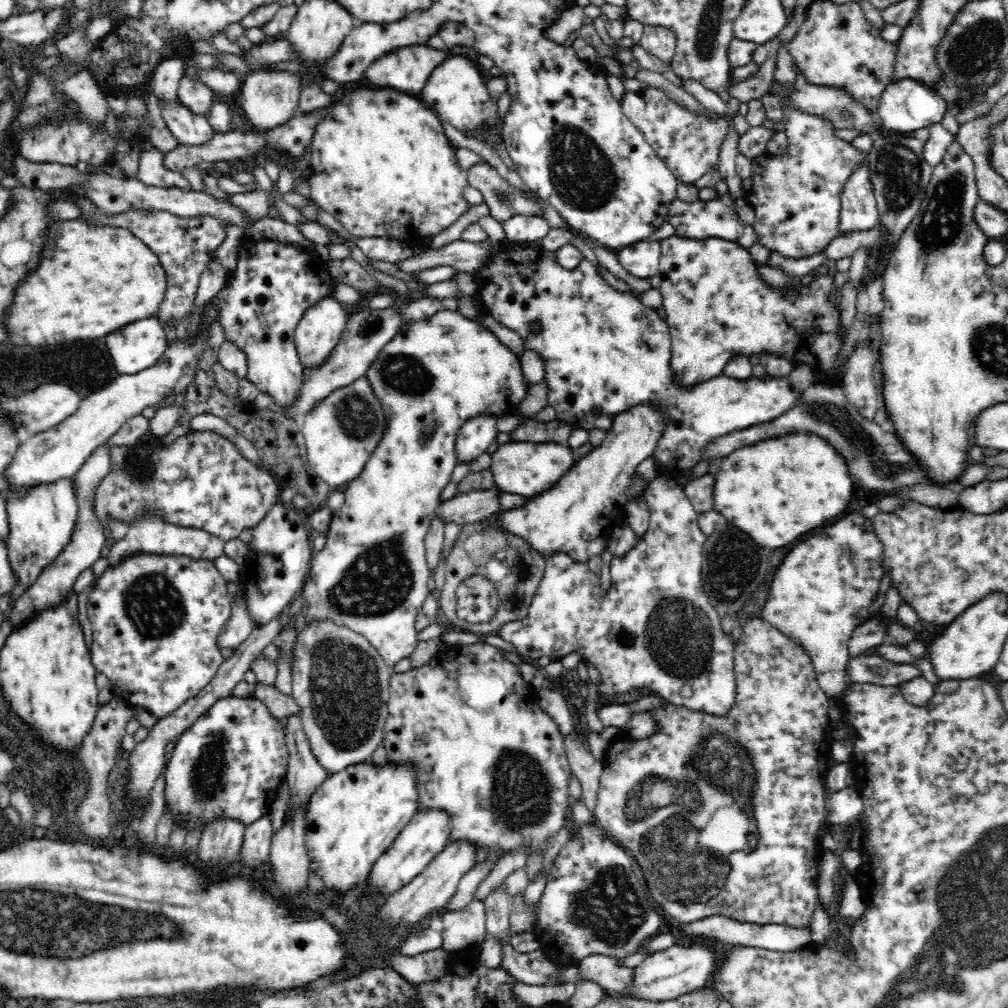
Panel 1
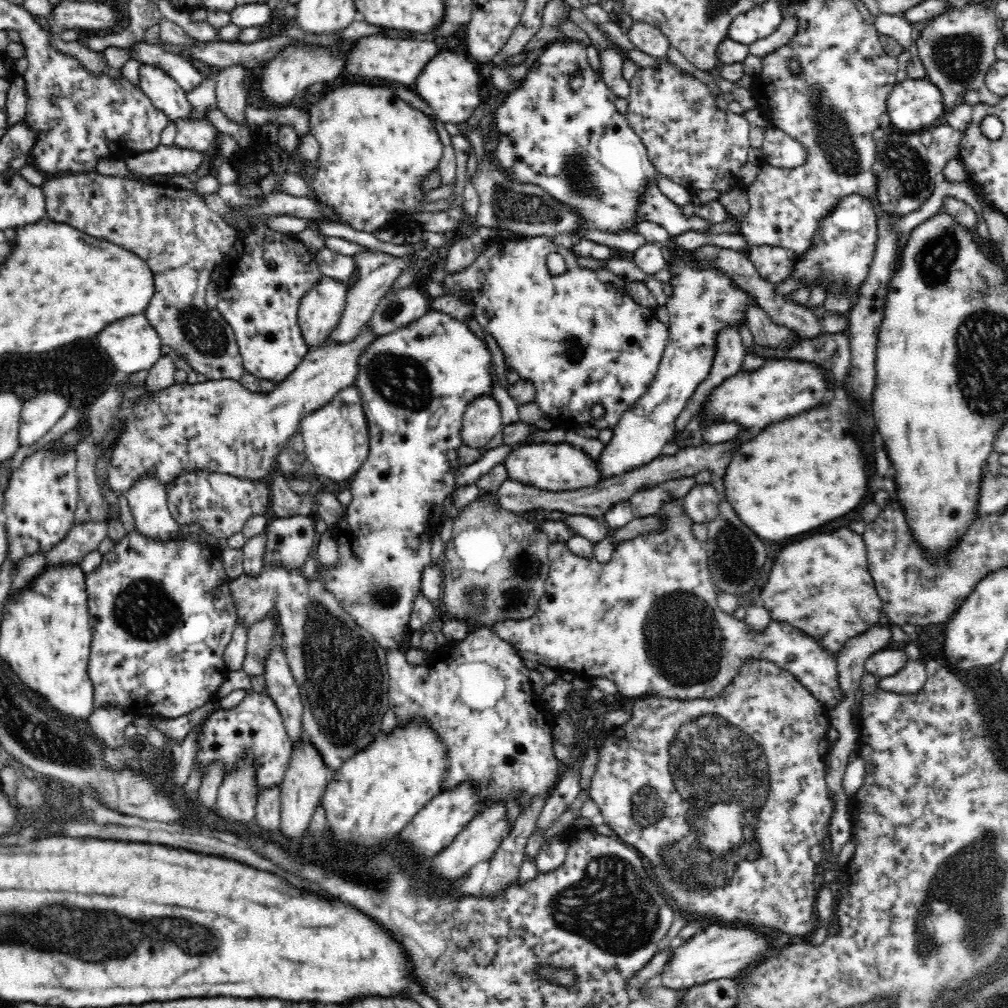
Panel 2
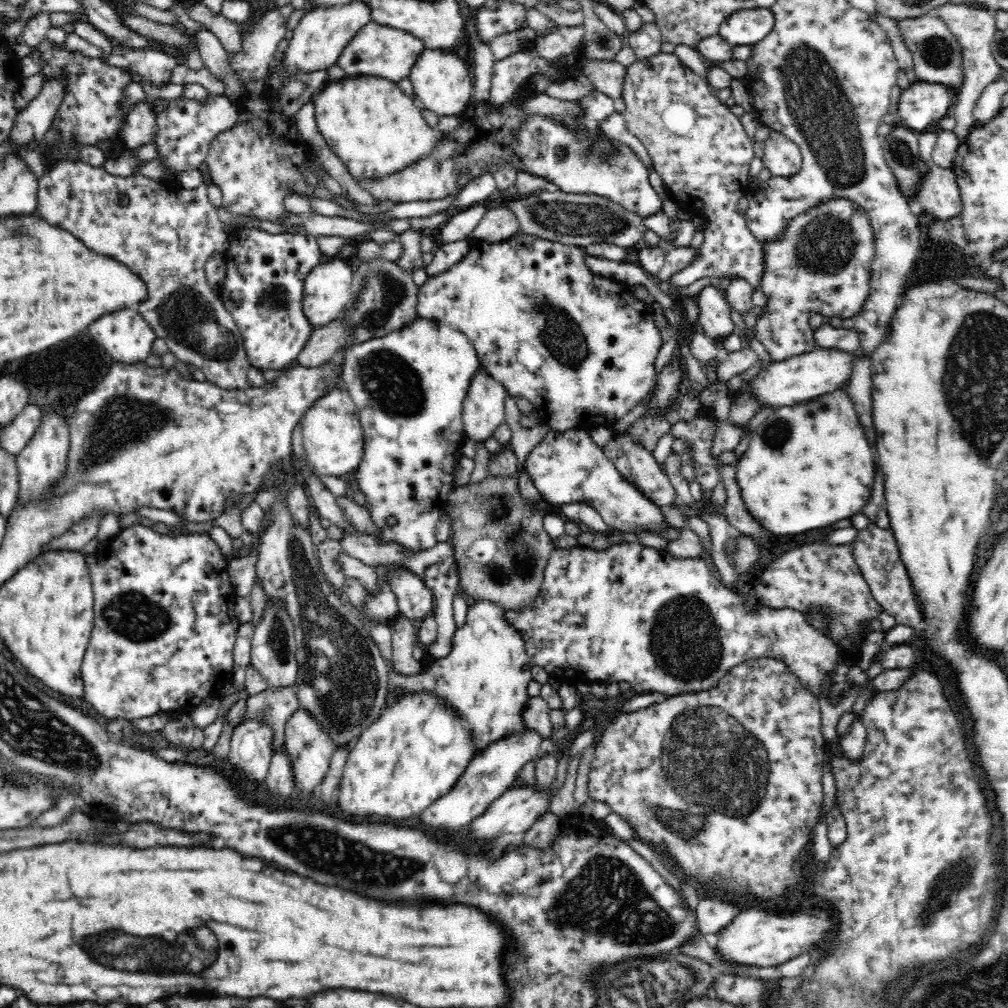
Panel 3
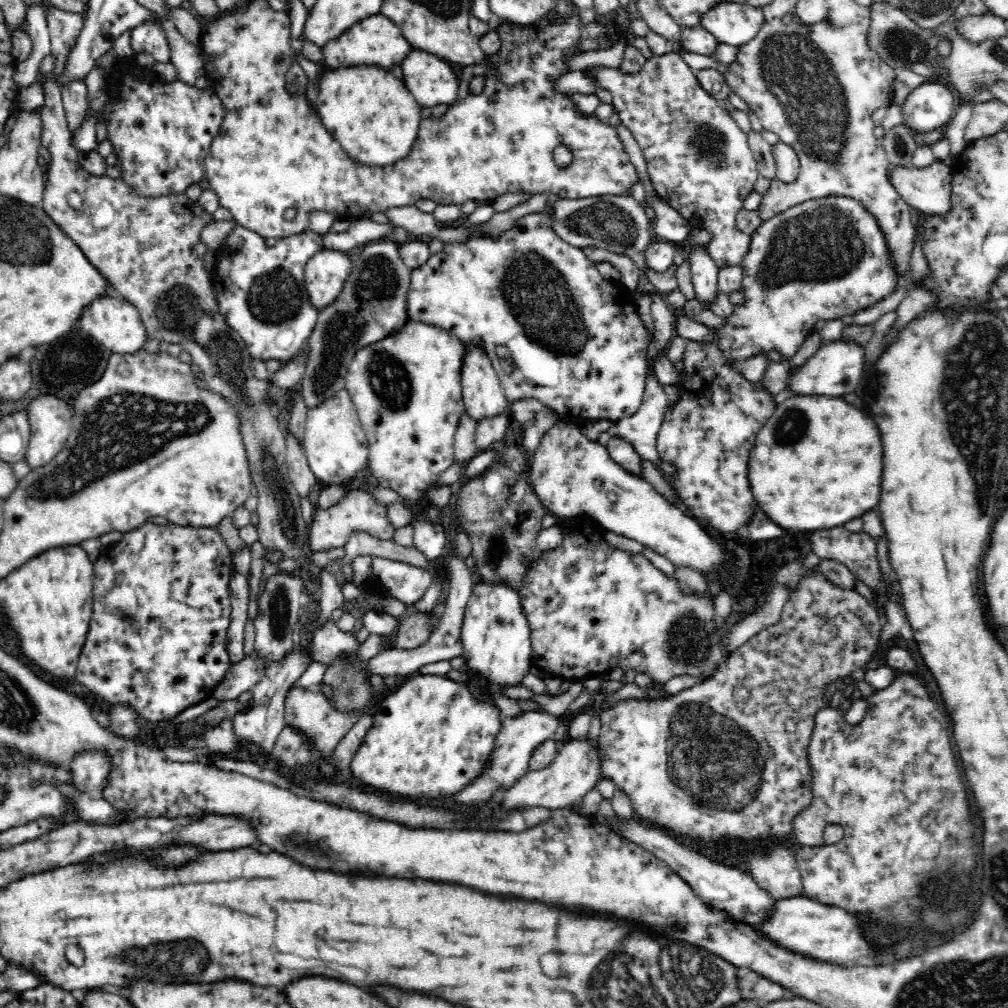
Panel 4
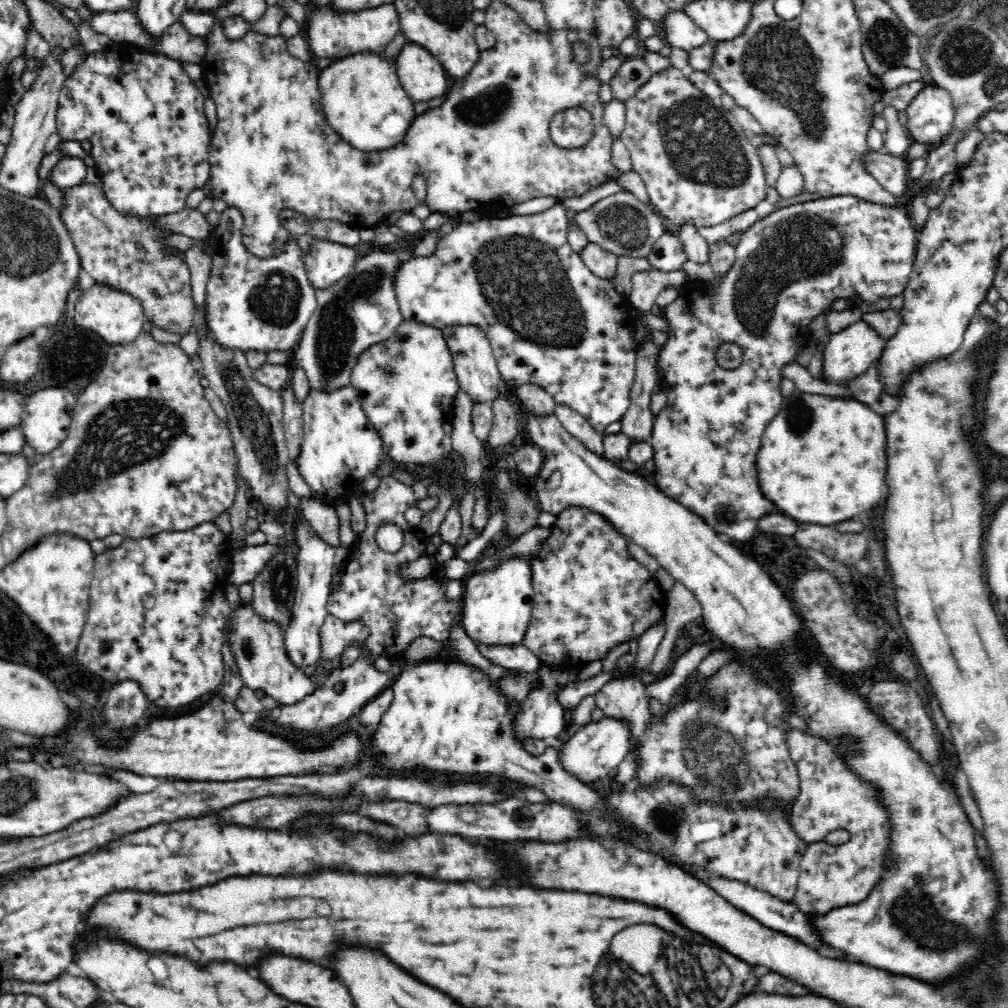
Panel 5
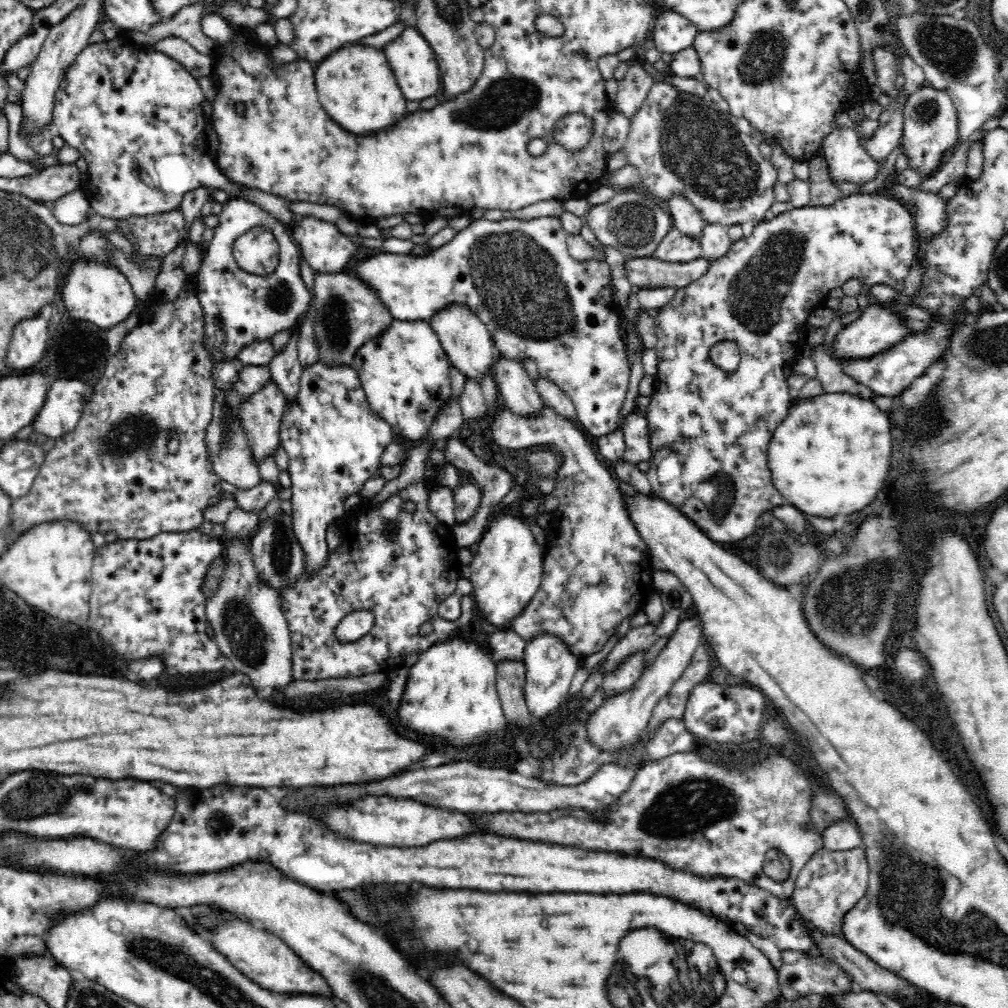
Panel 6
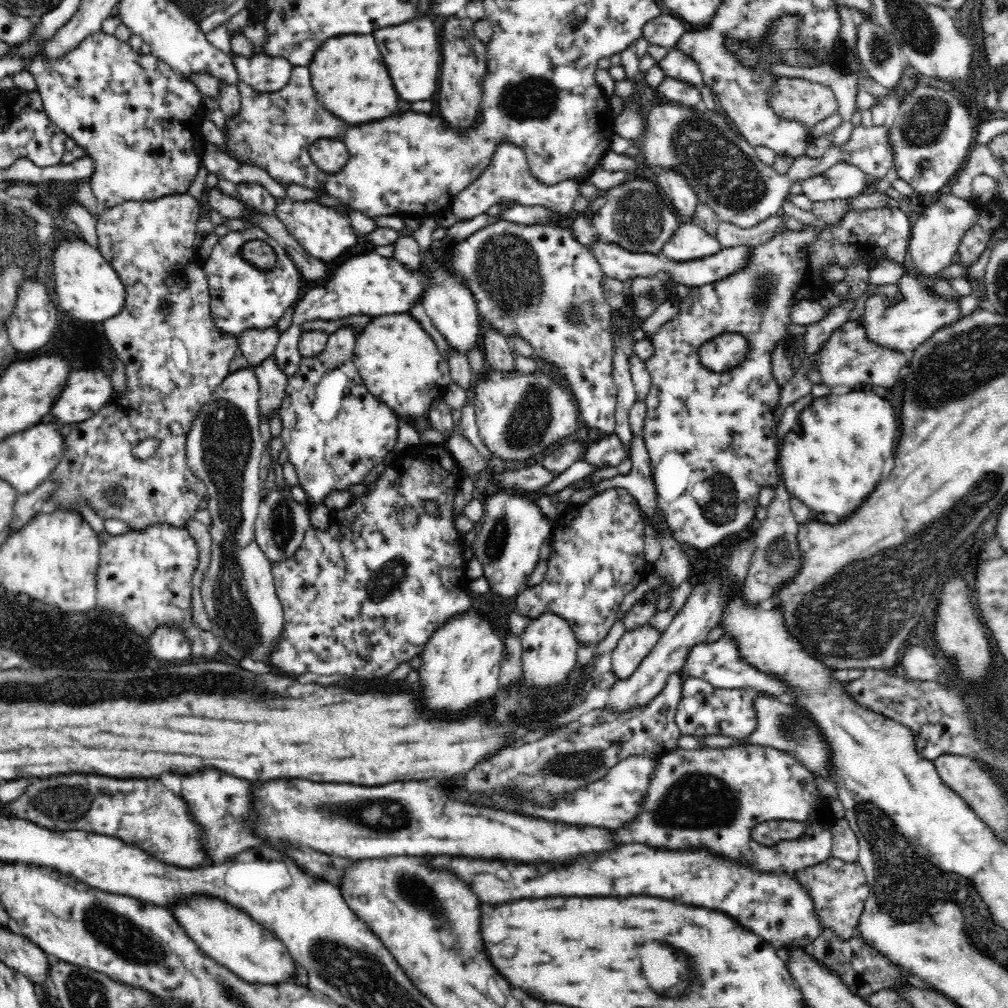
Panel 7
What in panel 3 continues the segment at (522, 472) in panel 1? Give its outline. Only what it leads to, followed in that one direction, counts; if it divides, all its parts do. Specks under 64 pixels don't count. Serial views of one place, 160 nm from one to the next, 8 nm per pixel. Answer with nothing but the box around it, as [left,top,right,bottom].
[525,428,684,543]

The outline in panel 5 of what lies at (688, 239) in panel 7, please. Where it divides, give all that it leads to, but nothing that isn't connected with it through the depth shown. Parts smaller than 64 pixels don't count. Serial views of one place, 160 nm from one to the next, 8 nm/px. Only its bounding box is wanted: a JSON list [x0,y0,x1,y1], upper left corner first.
[647,233,690,272]

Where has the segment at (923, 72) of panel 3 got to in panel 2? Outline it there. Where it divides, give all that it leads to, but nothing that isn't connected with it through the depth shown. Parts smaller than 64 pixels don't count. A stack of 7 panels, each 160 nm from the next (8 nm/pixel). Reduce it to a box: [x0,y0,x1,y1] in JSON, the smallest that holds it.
[915,3,1002,125]

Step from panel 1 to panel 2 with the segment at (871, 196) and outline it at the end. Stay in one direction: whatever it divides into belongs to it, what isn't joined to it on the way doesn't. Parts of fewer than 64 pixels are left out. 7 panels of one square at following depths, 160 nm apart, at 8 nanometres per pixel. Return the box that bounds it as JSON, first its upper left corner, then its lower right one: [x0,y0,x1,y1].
[788,194,878,301]

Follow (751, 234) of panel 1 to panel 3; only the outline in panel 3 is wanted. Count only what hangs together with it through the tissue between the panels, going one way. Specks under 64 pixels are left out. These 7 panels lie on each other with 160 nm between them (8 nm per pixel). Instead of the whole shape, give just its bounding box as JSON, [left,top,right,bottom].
[356,77,666,217]

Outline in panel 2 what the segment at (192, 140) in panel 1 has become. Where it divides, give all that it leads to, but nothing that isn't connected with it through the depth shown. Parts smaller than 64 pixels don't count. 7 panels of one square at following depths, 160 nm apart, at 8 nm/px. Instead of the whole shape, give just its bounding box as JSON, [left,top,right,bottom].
[138,63,193,125]

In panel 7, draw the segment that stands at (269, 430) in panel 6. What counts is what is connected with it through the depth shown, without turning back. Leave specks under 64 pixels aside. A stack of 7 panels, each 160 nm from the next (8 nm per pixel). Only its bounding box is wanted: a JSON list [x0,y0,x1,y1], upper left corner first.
[255,356,287,417]

